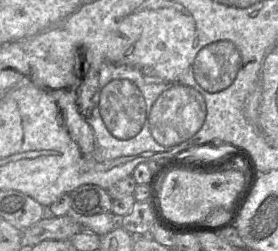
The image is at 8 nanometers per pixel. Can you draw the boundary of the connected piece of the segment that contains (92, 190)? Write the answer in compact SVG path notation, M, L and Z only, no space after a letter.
M84 184L69 193L71 210L79 215L92 216L109 213L112 199L103 188Z

